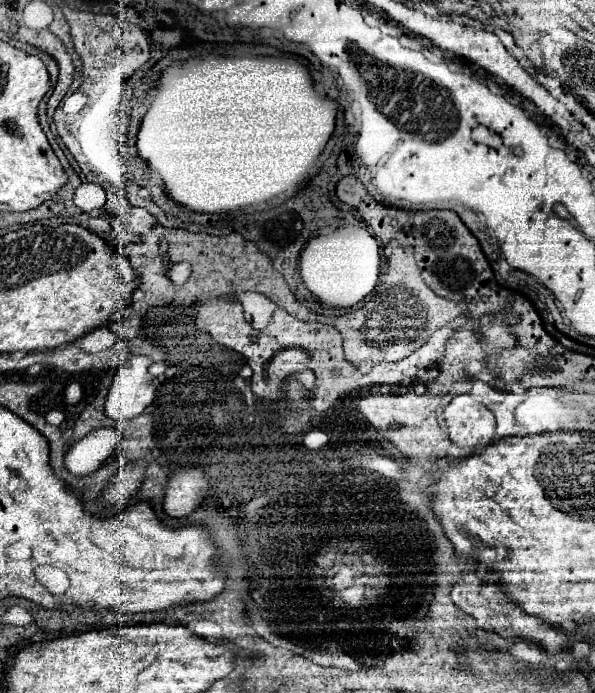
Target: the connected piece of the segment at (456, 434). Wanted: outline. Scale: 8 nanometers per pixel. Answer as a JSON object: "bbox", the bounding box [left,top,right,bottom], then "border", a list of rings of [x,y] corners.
{"bbox":[444,394,496,452],"border":[[[458,394],[444,408],[444,420],[450,440],[466,452],[478,452],[488,446],[496,436],[496,418],[470,394]]]}

